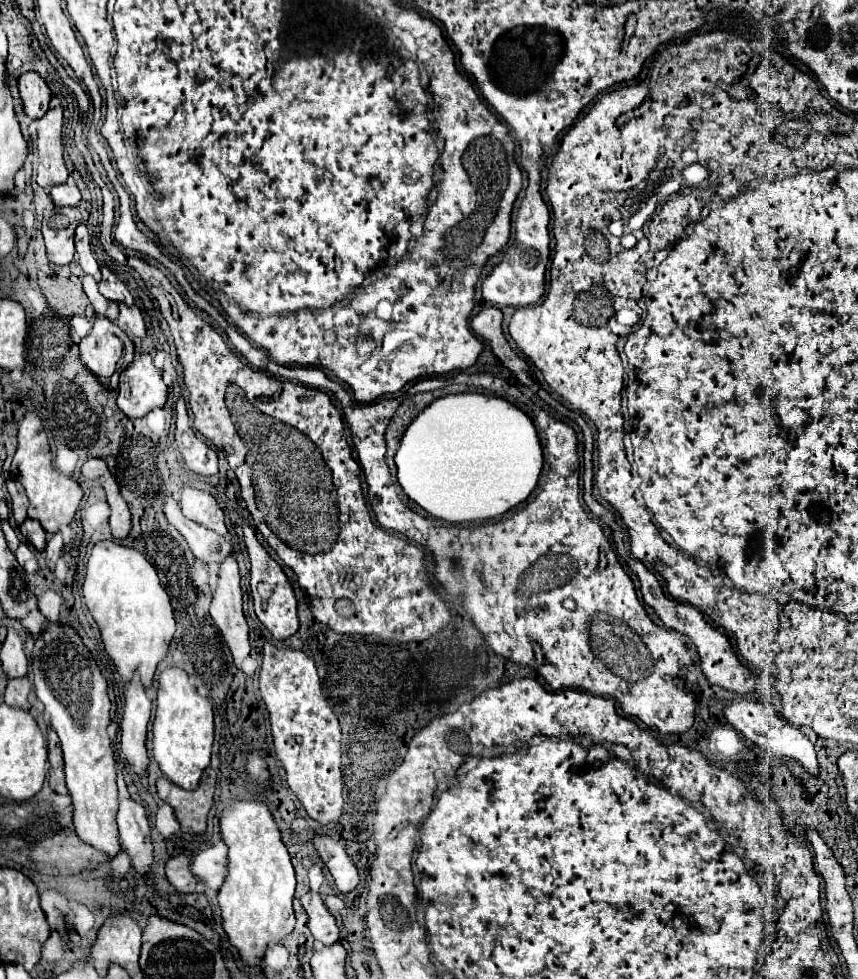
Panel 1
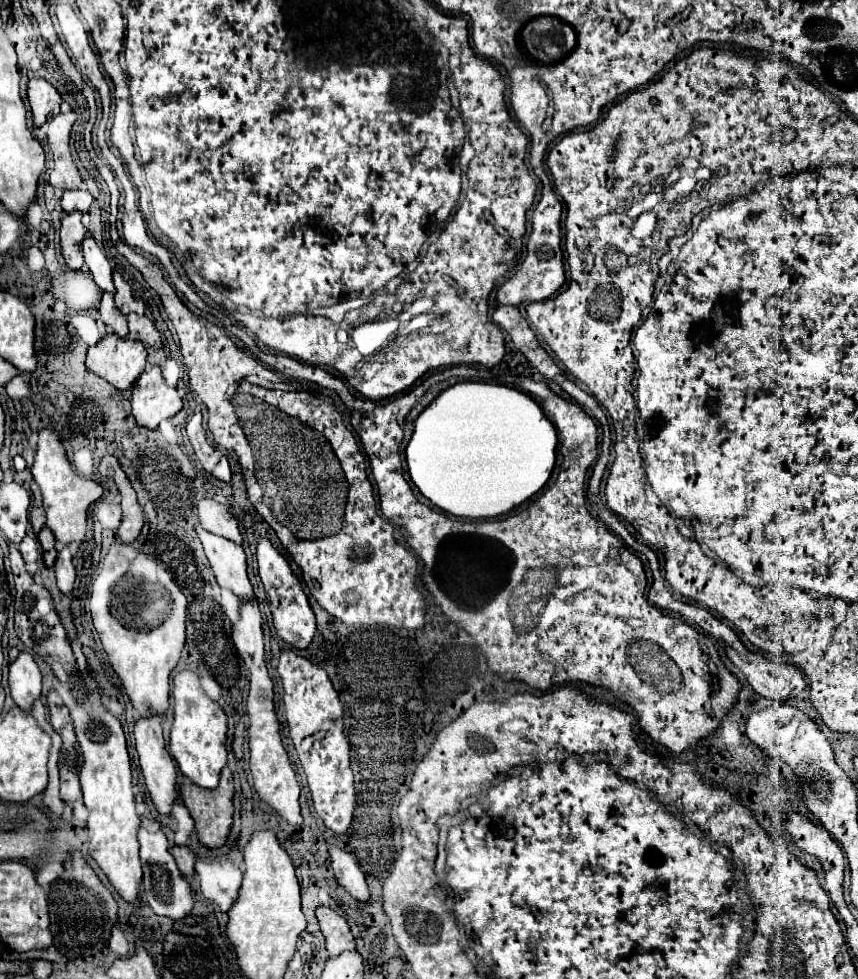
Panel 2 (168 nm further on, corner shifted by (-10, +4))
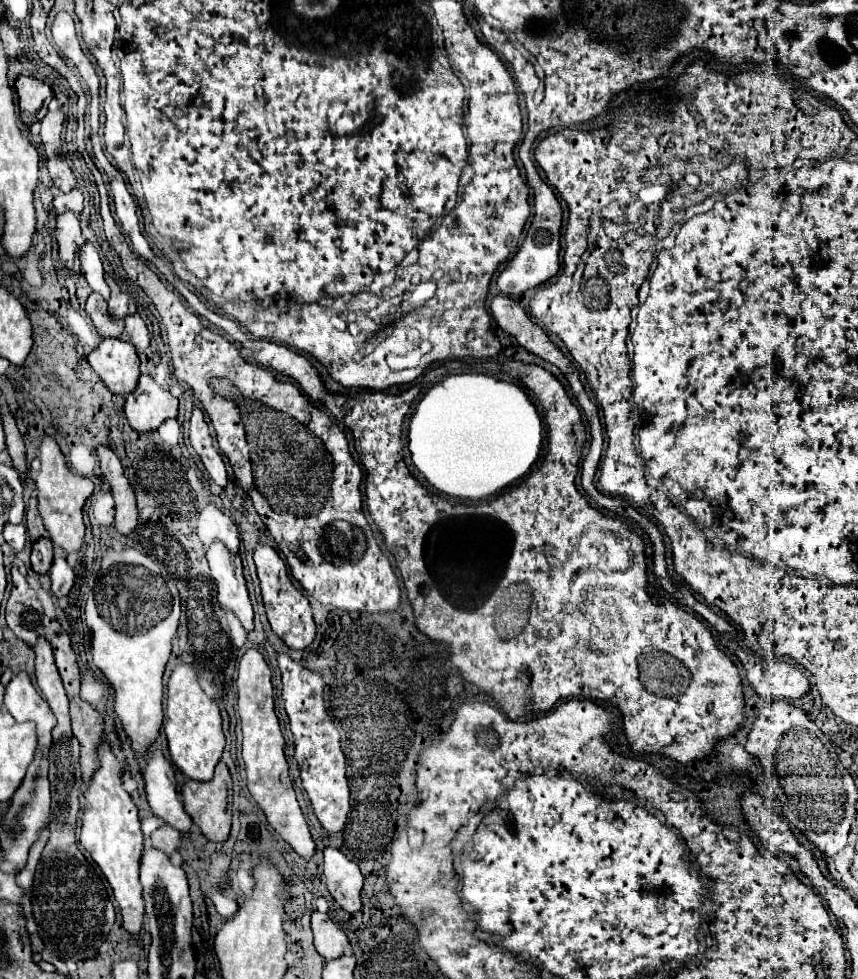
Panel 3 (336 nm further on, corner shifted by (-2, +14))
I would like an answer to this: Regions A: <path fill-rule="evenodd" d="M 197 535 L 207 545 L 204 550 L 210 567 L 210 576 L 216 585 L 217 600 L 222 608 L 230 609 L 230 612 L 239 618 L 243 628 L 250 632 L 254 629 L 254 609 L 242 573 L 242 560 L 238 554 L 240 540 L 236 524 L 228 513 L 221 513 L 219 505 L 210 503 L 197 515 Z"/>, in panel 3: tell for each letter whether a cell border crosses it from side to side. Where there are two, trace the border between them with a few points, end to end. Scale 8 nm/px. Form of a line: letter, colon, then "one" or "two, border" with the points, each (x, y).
A: two, border (207, 545), (217, 539), (237, 554)

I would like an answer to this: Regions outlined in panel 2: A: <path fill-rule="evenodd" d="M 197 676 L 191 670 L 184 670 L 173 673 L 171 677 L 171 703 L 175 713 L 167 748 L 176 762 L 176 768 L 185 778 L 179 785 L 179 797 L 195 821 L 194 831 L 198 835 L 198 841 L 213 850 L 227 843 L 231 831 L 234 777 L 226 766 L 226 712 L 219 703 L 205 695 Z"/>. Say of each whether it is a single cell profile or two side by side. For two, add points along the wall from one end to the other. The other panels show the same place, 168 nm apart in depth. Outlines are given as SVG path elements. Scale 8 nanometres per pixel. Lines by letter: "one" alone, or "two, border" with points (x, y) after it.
A: two, border (226, 766), (220, 772), (218, 784), (214, 788), (205, 788), (185, 779)

